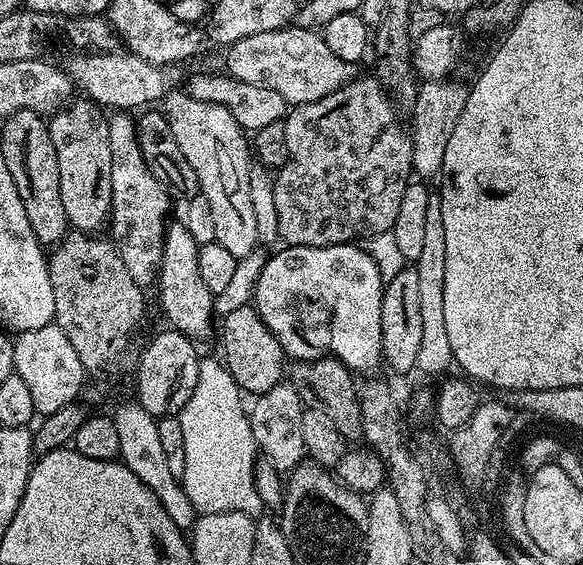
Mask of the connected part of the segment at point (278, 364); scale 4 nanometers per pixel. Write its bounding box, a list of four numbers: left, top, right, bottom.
[221,304,284,395]

